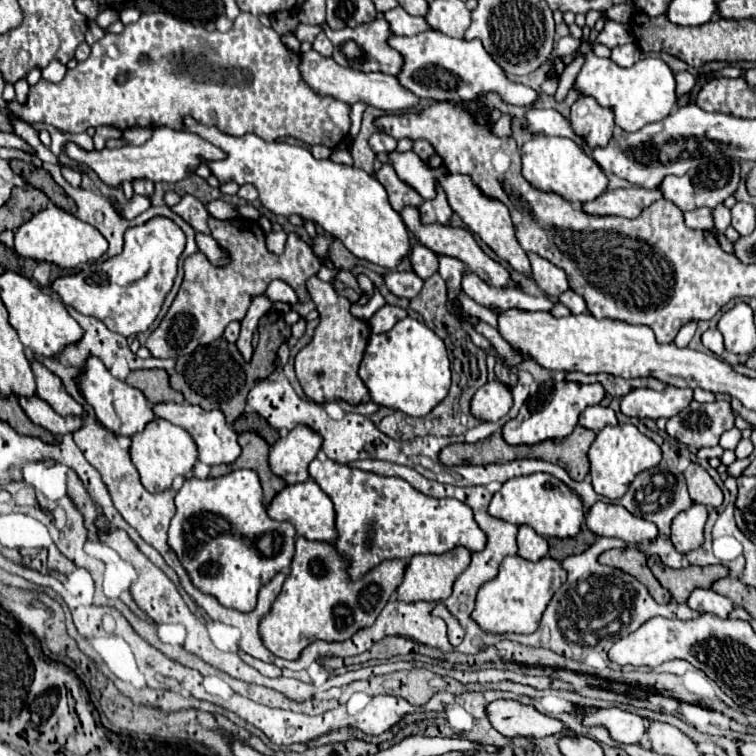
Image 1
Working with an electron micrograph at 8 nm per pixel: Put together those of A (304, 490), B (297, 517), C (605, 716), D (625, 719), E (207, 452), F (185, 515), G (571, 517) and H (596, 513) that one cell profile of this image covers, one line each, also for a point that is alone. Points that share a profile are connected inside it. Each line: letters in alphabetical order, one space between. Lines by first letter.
A B
C D
E
F
G
H

